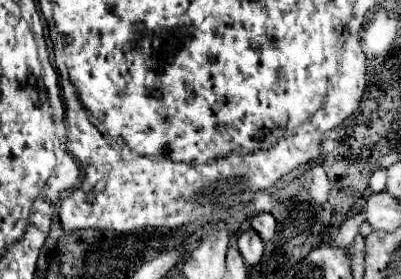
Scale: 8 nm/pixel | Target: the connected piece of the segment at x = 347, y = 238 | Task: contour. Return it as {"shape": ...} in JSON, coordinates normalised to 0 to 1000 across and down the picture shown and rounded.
{"shape":[[[893,763],[883,778],[873,778],[843,828],[843,842],[833,849],[833,864],[823,878],[843,878],[843,885],[873,885],[883,849],[898,835],[898,806],[908,799],[908,763]]]}

